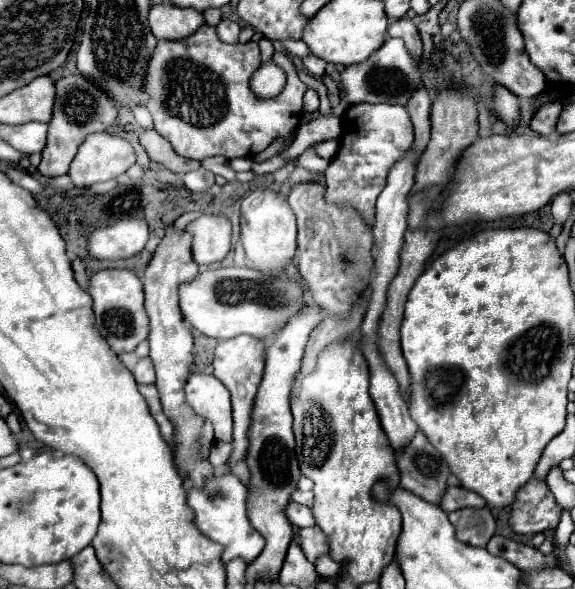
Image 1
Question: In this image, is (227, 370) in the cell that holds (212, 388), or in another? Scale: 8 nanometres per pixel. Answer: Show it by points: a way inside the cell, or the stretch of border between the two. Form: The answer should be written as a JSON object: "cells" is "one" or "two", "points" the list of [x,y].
{"cells":"two","points":[[212,373],[230,392],[233,419],[232,443]]}

